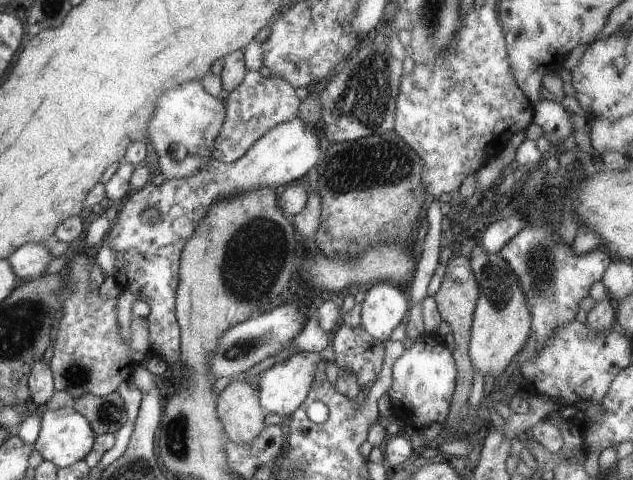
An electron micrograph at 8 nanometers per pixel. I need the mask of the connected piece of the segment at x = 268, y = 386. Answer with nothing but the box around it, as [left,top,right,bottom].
[257,351,321,418]

